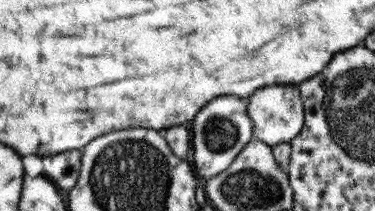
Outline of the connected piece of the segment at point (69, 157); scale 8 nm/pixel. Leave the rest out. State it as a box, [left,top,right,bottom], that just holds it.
[44,151,81,189]

